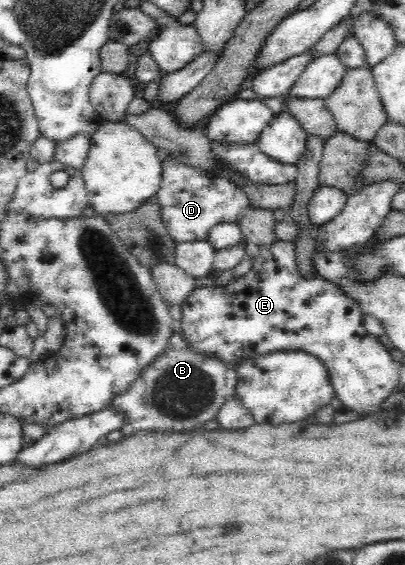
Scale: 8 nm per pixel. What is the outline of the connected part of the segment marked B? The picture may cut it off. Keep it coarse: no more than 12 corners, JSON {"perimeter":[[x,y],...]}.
{"perimeter":[[179,330],[109,405],[137,434],[191,431],[237,373]]}

